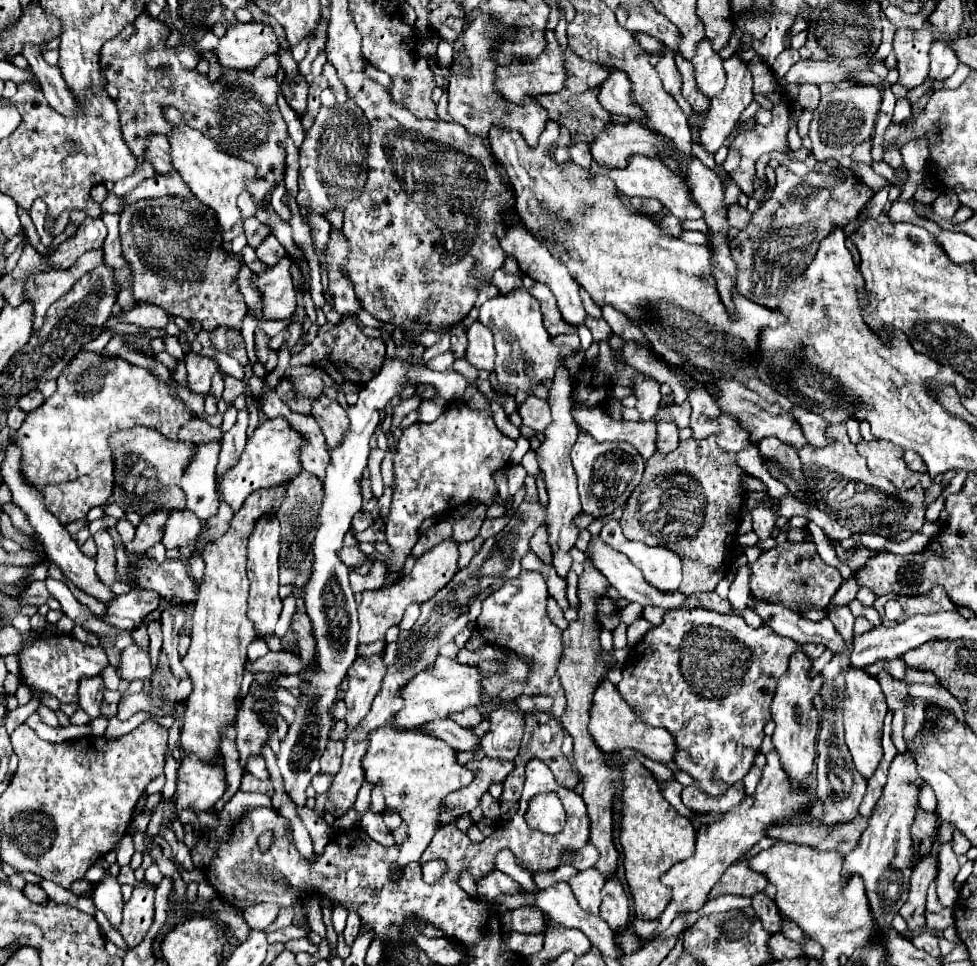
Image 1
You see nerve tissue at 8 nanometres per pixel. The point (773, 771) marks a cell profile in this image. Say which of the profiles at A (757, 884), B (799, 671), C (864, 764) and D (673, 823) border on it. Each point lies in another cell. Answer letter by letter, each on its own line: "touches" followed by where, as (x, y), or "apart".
A: touches (719, 878)
B: touches (784, 770)
C: apart
D: touches (669, 869)

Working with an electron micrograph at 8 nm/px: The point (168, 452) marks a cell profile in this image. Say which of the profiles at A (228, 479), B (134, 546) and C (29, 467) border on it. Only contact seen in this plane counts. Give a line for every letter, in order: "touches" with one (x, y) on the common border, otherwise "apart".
A: apart
B: touches (156, 510)
C: touches (111, 453)

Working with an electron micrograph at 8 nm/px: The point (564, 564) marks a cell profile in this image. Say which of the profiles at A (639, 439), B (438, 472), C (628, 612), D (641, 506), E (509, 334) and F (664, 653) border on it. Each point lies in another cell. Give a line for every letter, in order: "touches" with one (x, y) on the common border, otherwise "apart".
A: touches (572, 419)
B: apart
C: apart
D: apart
E: touches (555, 371)
F: apart

